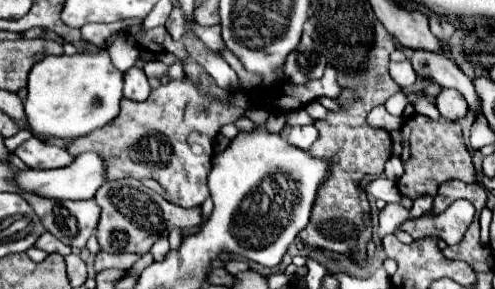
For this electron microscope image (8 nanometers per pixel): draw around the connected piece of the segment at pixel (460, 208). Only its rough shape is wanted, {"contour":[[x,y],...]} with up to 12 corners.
{"contour":[[459,199],[439,215],[405,221],[413,239],[437,235],[457,245],[475,207]]}

